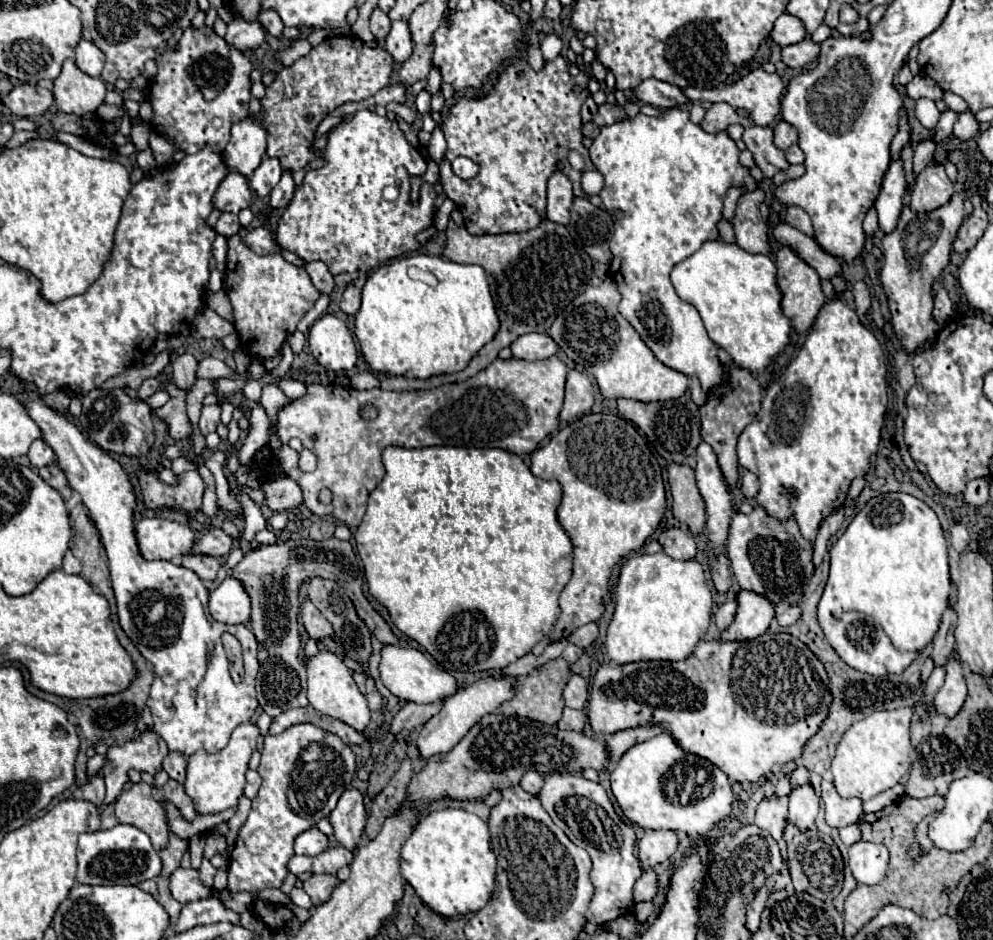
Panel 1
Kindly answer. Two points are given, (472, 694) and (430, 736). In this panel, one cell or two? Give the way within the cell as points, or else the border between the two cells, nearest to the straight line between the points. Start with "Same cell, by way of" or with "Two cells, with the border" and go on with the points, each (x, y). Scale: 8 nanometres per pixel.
Same cell, by way of (450, 718)

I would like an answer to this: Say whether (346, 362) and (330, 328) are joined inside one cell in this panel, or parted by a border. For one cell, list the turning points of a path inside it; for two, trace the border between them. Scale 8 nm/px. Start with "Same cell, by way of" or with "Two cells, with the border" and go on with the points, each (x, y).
Same cell, by way of (348, 355), (344, 349)

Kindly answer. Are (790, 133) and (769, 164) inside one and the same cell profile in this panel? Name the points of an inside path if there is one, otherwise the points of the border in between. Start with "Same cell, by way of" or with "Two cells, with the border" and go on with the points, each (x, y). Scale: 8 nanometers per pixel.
Two cells, with the border (772, 126), (774, 133), (773, 143), (779, 149), (782, 149), (785, 152)

